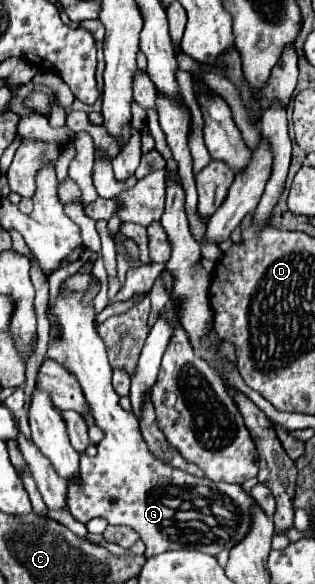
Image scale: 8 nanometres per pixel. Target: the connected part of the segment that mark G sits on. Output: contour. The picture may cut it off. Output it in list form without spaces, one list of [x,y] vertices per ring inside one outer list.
[[[92,270],[68,276],[60,284],[58,296],[54,300],[48,300],[48,308],[46,308],[50,324],[58,326],[58,334],[54,338],[50,338],[48,356],[78,378],[78,382],[84,390],[84,396],[90,404],[96,426],[100,426],[104,430],[104,440],[96,446],[98,454],[94,458],[80,456],[80,470],[78,470],[80,482],[68,484],[68,494],[66,494],[68,510],[82,524],[100,516],[100,518],[106,518],[110,524],[134,528],[146,544],[146,554],[144,554],[146,558],[158,556],[168,550],[180,550],[180,548],[198,550],[198,552],[206,552],[210,556],[218,556],[222,550],[230,550],[230,548],[234,548],[234,544],[240,544],[244,540],[246,532],[250,530],[250,520],[252,520],[250,508],[254,506],[254,500],[236,484],[212,482],[208,478],[192,476],[184,470],[164,464],[154,454],[150,454],[150,450],[138,430],[138,418],[132,412],[126,412],[120,408],[120,404],[118,404],[120,398],[114,392],[112,382],[110,382],[112,368],[106,358],[106,346],[102,344],[100,336],[94,330],[94,316],[96,316],[94,300],[90,300],[90,302],[84,300],[84,296],[90,290],[94,280],[100,286],[100,280],[92,274]]]

